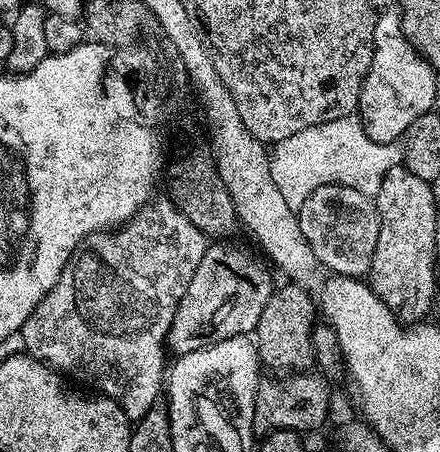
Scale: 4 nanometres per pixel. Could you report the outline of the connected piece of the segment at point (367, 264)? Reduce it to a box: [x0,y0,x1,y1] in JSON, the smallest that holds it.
[297,185,379,279]

